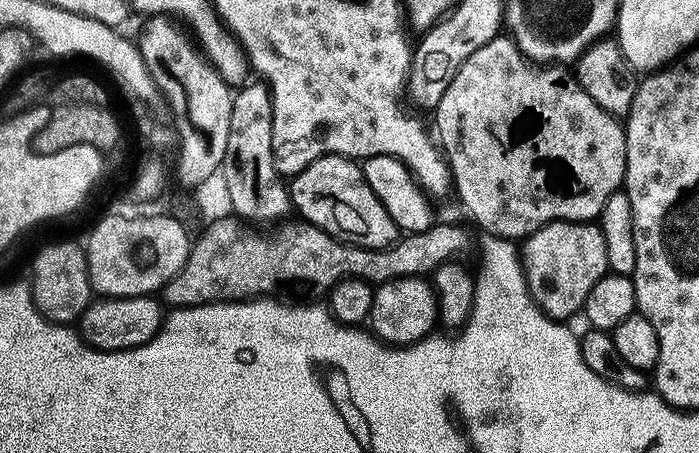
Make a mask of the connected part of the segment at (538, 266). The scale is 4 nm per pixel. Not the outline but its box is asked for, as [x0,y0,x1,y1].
[522,220,609,322]

